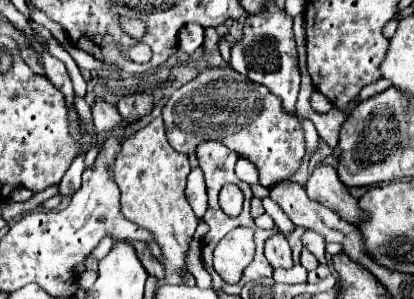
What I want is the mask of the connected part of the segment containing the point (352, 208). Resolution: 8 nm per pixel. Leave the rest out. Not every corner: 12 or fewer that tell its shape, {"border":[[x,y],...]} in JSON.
{"border":[[319,163],[305,185],[313,201],[349,223],[363,213],[335,167]]}

